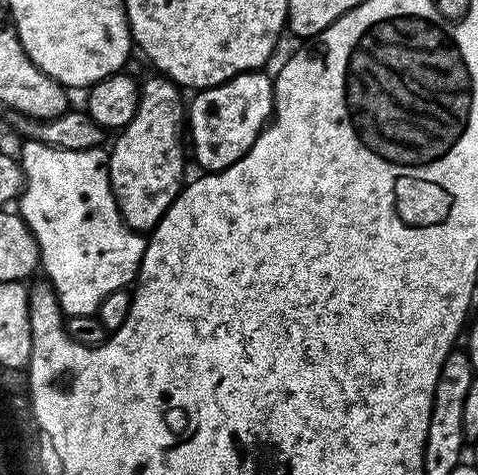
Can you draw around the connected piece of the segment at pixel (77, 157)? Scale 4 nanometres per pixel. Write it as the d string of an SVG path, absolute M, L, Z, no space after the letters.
M26 139L22 143L20 164L24 184L16 209L38 241L41 272L46 272L45 280L67 318L93 317L112 291L127 288L137 278L147 242L141 232L129 229L120 215L110 182L107 150L99 147L88 151L64 151Z

